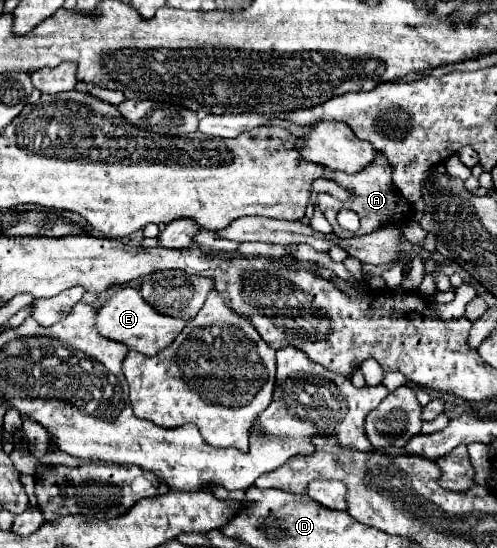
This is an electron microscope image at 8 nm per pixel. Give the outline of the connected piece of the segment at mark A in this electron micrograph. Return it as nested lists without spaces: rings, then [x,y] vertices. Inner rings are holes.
[[[379,153],[379,161],[375,161],[375,165],[369,165],[367,169],[363,169],[363,173],[347,175],[347,173],[335,171],[335,173],[333,173],[333,181],[339,183],[339,185],[343,185],[343,187],[347,187],[349,191],[355,193],[355,199],[351,199],[351,201],[347,201],[347,203],[341,203],[341,201],[337,201],[335,197],[325,195],[325,193],[319,195],[319,209],[323,211],[323,215],[325,215],[327,221],[331,223],[333,233],[339,235],[339,237],[359,237],[359,235],[363,235],[363,233],[371,233],[371,231],[379,229],[379,225],[383,225],[383,223],[387,223],[387,221],[395,221],[395,223],[407,221],[409,215],[411,215],[411,209],[409,209],[405,197],[401,197],[401,193],[393,187],[393,181],[391,181],[391,165],[387,165],[387,159],[383,157],[383,153]],[[341,209],[351,209],[351,211],[355,211],[355,213],[359,215],[359,221],[361,221],[359,231],[351,233],[351,231],[345,231],[345,229],[339,227],[339,223],[337,223],[337,213],[339,213]]]

